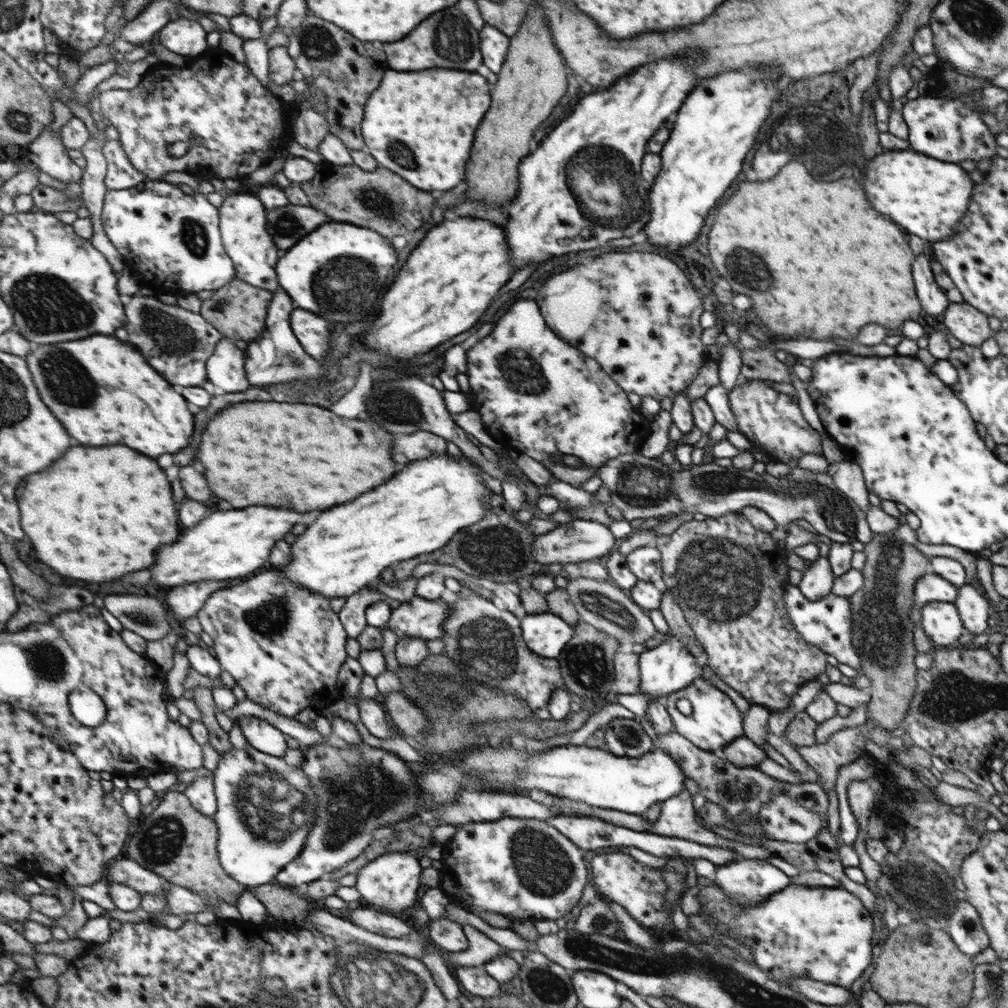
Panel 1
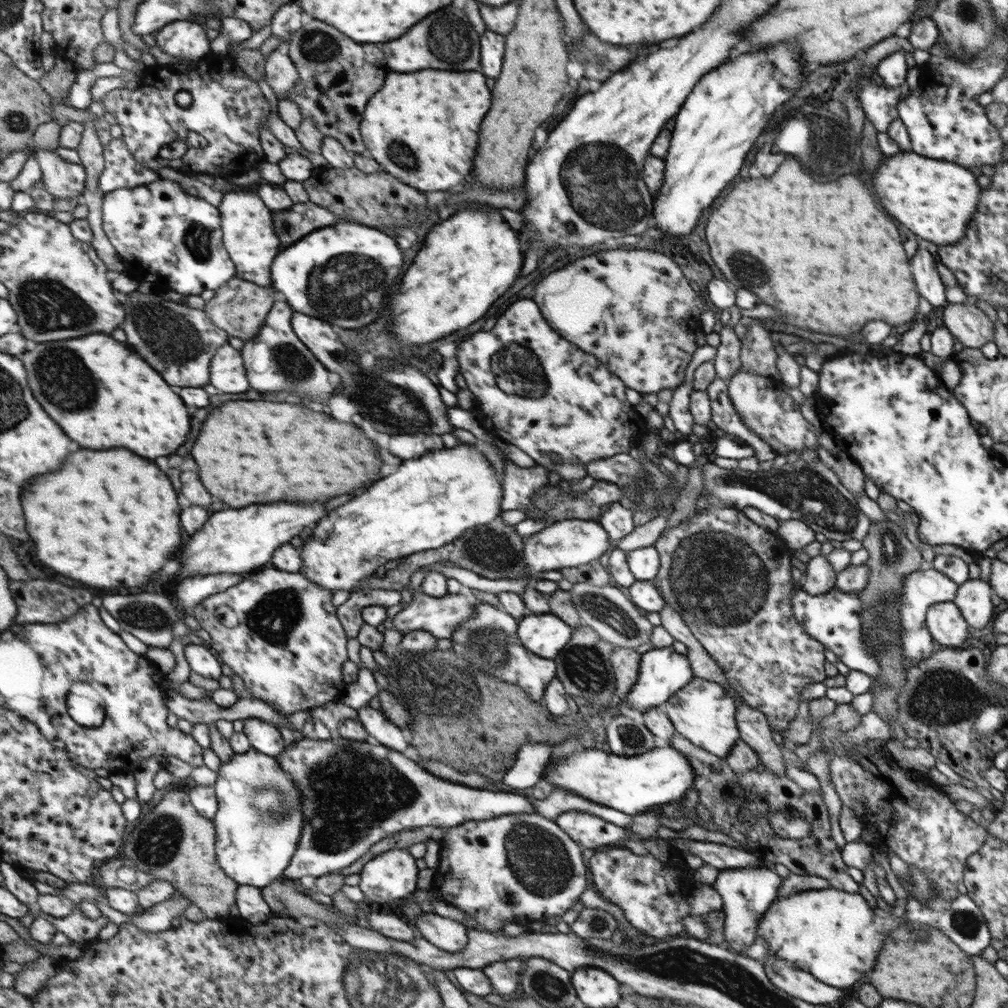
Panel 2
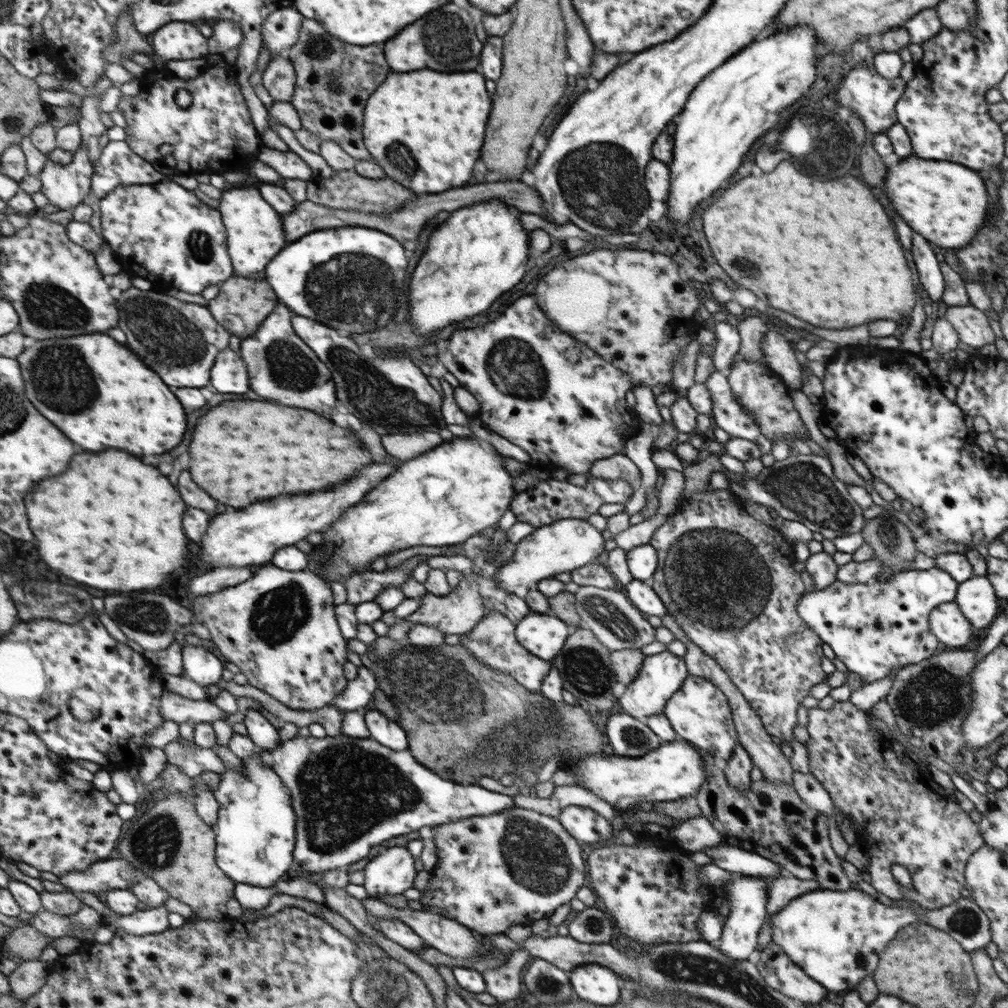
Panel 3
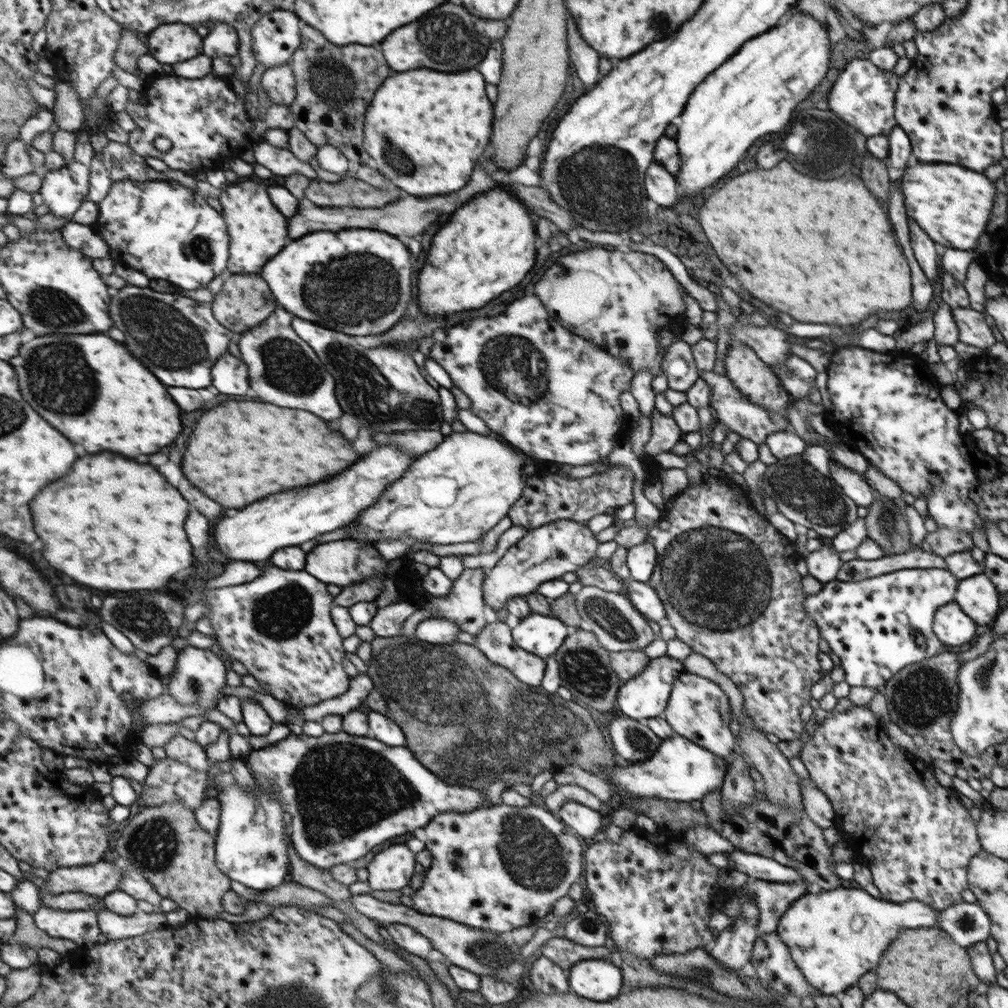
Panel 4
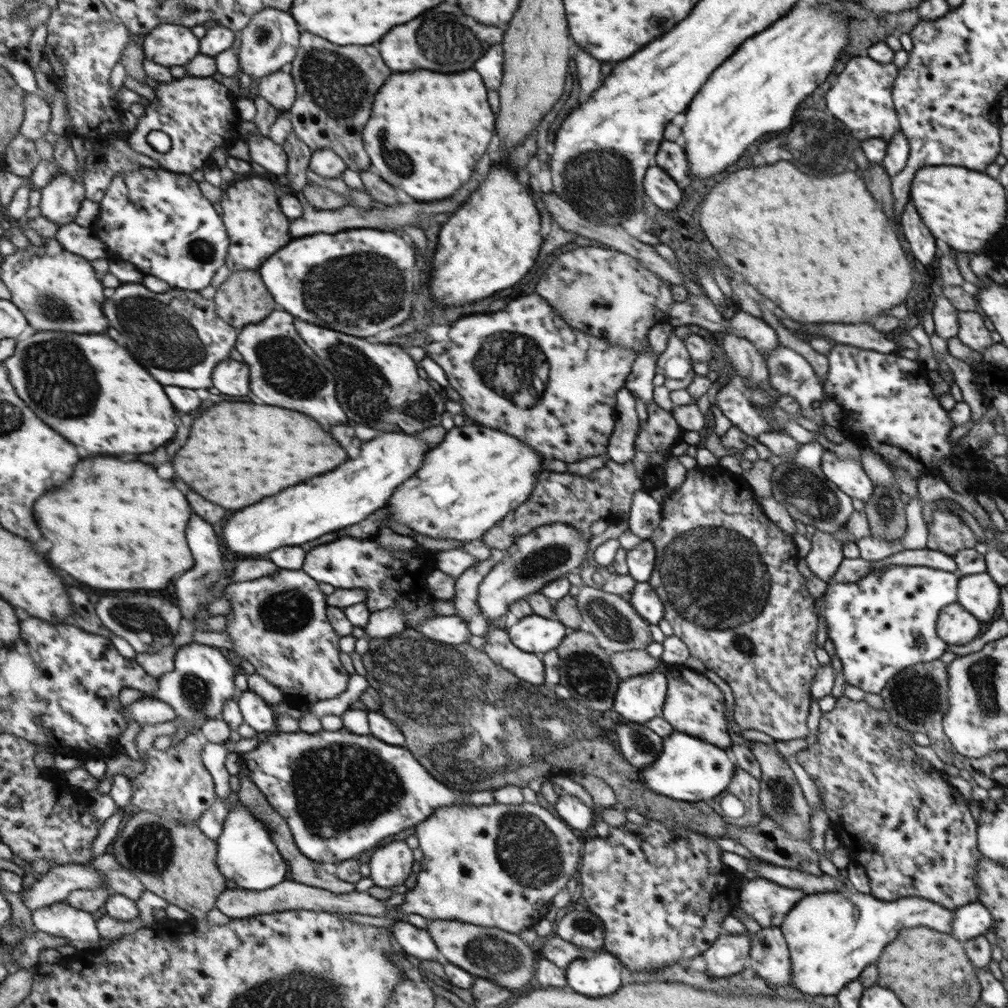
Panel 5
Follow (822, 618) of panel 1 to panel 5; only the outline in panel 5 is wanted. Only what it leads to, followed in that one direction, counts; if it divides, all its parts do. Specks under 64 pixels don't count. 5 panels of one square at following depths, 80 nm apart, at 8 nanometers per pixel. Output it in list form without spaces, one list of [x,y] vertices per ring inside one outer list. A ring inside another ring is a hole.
[[[885,566],[872,570],[855,583],[840,583],[834,578],[826,582],[821,596],[816,597],[827,639],[833,644],[835,655],[841,661],[845,684],[860,688],[864,693],[877,694],[895,674],[921,662],[939,660],[946,652],[947,643],[936,635],[937,615],[943,606],[957,601],[959,576],[952,572],[926,566]]]

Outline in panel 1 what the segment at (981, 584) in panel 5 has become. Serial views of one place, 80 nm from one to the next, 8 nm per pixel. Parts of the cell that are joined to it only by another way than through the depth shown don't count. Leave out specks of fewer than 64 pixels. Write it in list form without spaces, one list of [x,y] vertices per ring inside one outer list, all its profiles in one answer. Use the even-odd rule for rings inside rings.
[[[970,583],[958,587],[958,594],[953,603],[957,607],[969,636],[981,634],[987,628],[987,608],[989,606],[977,588],[973,588]]]

